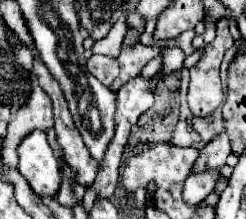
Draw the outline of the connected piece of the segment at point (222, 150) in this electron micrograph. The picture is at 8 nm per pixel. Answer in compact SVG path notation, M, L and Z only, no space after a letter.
M220 134L210 144L206 144L200 150L200 156L196 158L192 172L204 172L204 170L220 170L226 164L226 158L230 154L230 140L226 134Z

